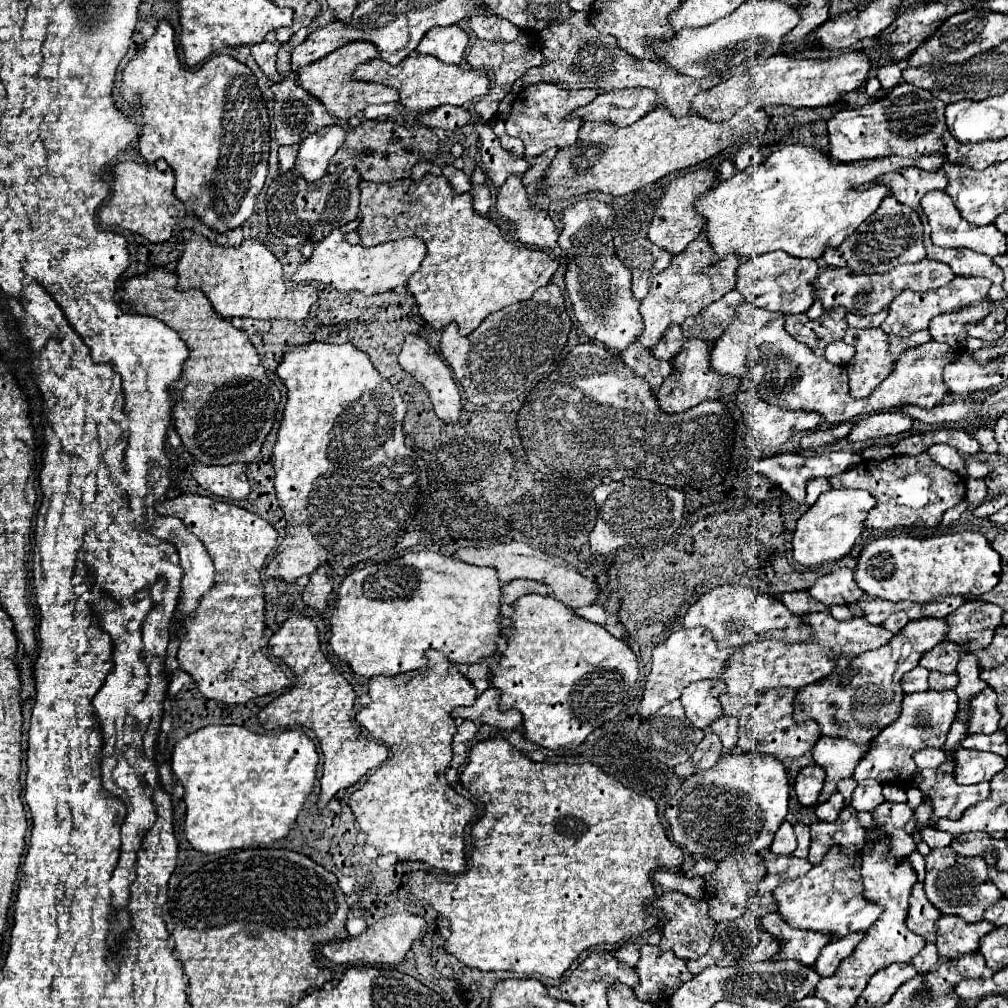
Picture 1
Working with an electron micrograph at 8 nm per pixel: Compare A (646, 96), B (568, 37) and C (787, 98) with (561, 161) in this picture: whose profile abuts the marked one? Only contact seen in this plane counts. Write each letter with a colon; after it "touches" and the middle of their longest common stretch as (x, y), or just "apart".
A: touches (621, 126)
B: touches (670, 111)
C: touches (729, 117)

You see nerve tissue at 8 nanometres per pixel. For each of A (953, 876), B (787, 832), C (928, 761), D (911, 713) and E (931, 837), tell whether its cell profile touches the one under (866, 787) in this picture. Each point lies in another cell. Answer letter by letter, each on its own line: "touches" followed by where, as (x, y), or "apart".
A: apart
B: apart
C: apart
D: touches (871, 778)
E: apart

